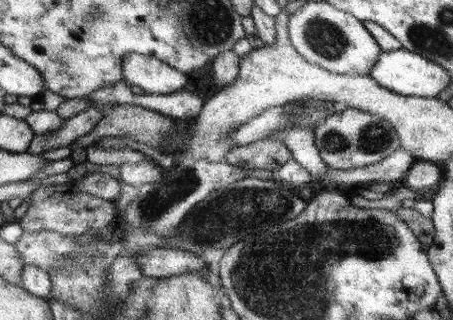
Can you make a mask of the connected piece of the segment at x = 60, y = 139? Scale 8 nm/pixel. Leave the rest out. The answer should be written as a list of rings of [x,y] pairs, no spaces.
[[[96,106],[65,119],[64,125],[57,130],[45,134],[36,134],[31,141],[27,153],[39,155],[42,152],[56,149],[57,147],[74,147],[74,142],[88,132],[94,132],[97,123],[105,113]]]

